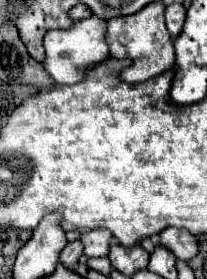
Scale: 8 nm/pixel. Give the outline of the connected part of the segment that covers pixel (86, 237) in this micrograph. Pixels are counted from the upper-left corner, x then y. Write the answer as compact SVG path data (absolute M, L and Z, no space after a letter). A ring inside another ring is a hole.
M89 230L81 236L81 242L85 246L85 254L89 258L93 256L107 256L109 254L109 246L113 242L113 236L109 234L109 230Z

